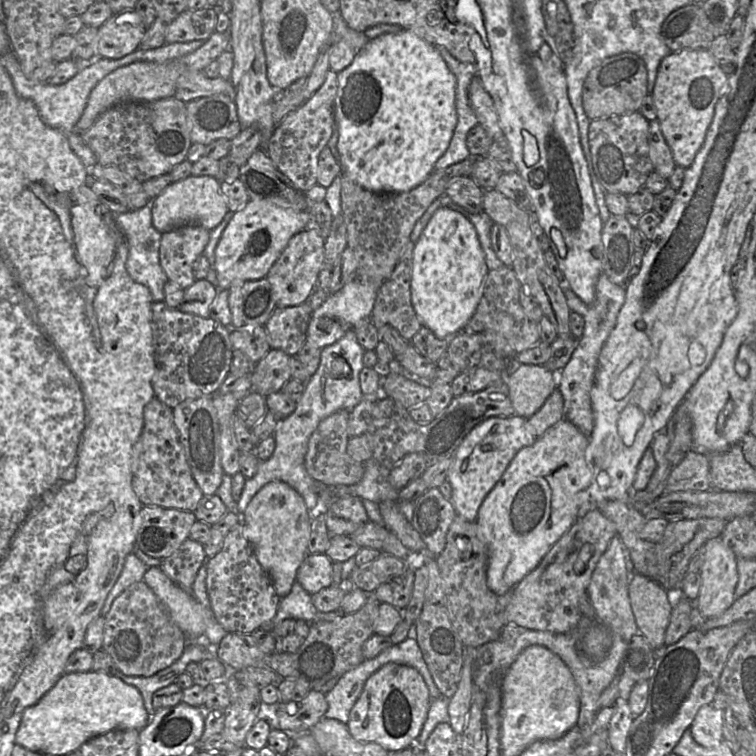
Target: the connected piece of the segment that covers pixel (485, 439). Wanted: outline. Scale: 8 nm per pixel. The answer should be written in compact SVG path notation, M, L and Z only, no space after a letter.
M518 415L491 417L476 425L454 453L447 475L447 481L452 488L451 502L457 515L470 522L475 521L483 500L499 481L515 455L536 440L537 437L529 429L526 419Z

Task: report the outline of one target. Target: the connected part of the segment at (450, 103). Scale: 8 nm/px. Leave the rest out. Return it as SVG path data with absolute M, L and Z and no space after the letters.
M403 29L398 33L387 33L375 37L357 52L352 63L337 73L338 89L334 101L335 124L338 130L337 148L340 154L342 174L347 175L360 186L378 193L407 192L421 184L434 170L436 161L447 150L456 125L456 80L445 61L432 45L410 30Z

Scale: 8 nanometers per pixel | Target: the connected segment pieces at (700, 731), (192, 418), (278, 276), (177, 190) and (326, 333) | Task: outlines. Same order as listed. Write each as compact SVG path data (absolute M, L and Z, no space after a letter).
M712 705L702 706L690 725L693 739L701 746L713 748L724 739L722 733L722 716Z
M212 396L185 400L173 409L173 418L194 480L203 495L216 494L224 471L221 465L219 423Z
M304 229L294 235L267 274L277 307L294 307L308 302L316 288L319 272L325 265L325 239L316 230Z
M189 176L172 182L151 201L151 209L153 226L162 234L185 225L198 225L211 231L229 211L220 181L210 176Z
M355 278L339 291L330 294L327 300L313 311L307 330L306 342L314 347L323 349L336 343L349 330L354 330L357 324L371 319L378 289L379 288L371 282Z

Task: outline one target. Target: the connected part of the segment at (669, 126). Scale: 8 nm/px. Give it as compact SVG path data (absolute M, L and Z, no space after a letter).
M682 49L664 57L652 92L657 120L676 166L688 168L704 143L728 75L708 49Z

